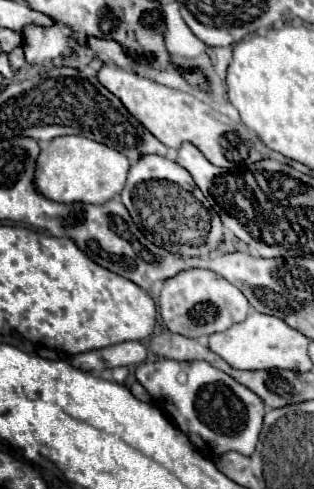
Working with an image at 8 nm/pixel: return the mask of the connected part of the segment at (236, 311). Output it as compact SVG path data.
M203 268L181 270L181 274L167 278L159 296L159 312L163 324L171 332L183 334L187 338L201 338L215 332L223 332L229 326L243 322L249 310L249 300L245 298L245 294L241 294L241 290L237 290L223 276Z

